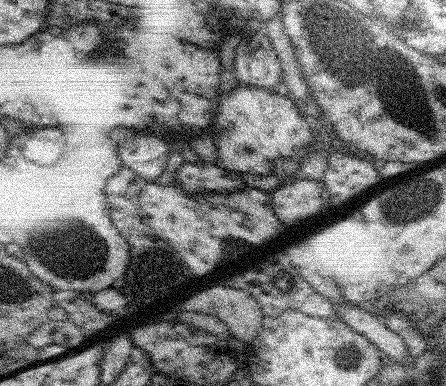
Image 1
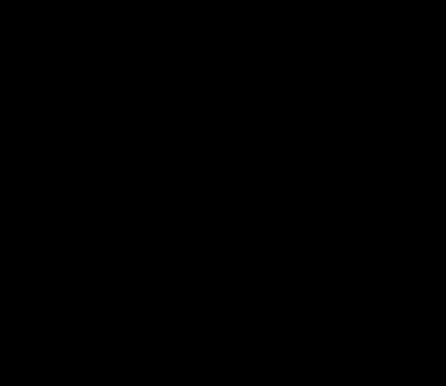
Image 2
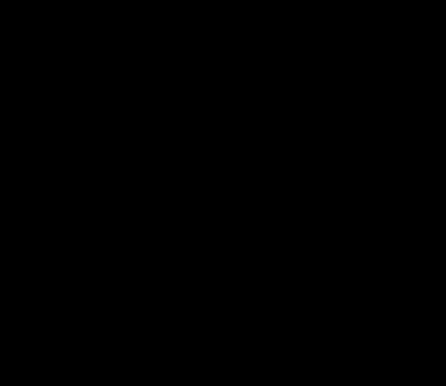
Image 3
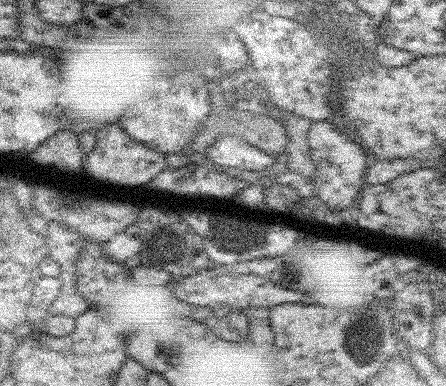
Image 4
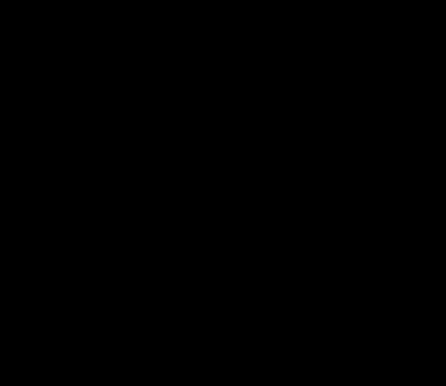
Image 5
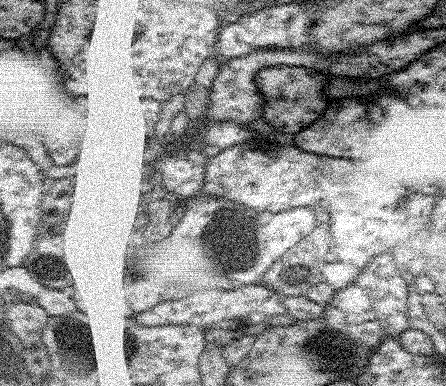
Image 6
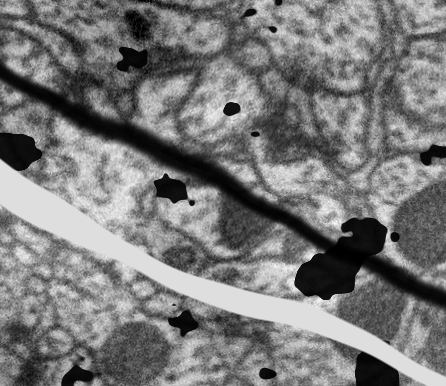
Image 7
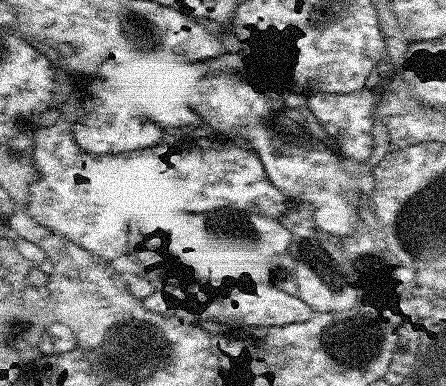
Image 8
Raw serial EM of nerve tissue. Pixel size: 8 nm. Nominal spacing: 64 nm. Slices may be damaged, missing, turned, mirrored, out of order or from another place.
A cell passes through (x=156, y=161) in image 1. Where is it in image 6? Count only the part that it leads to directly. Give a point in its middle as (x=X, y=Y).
(x=345, y=133)

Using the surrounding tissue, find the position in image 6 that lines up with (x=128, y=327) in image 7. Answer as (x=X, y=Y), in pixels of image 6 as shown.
(x=337, y=326)

